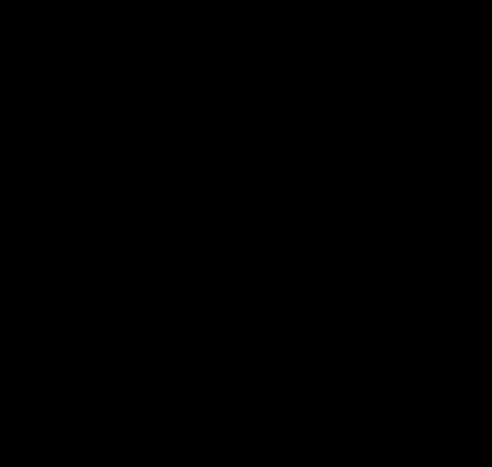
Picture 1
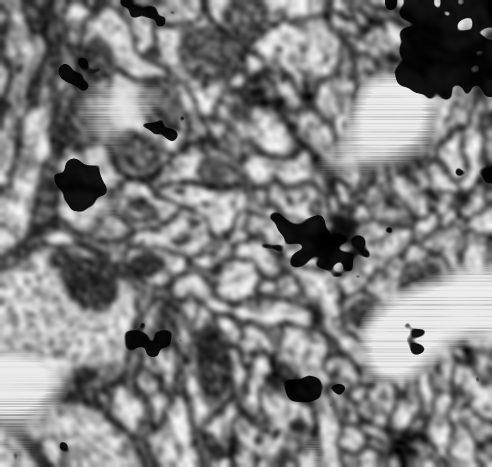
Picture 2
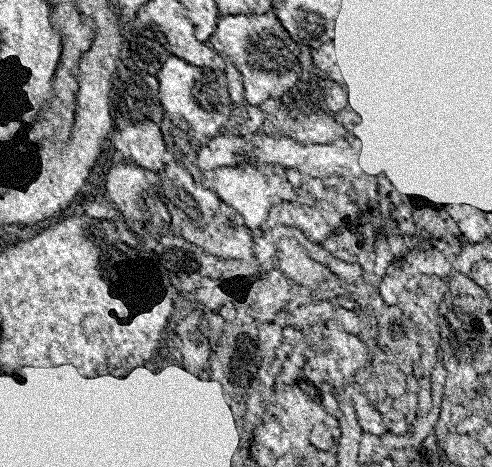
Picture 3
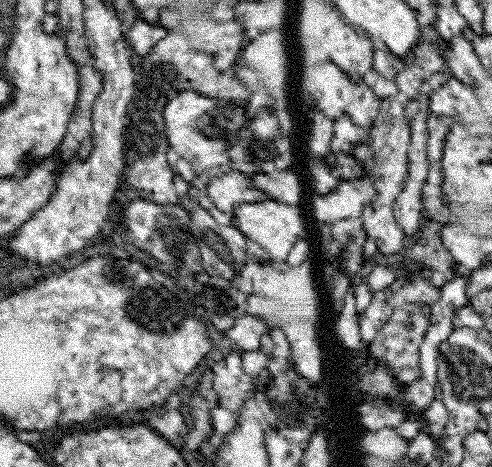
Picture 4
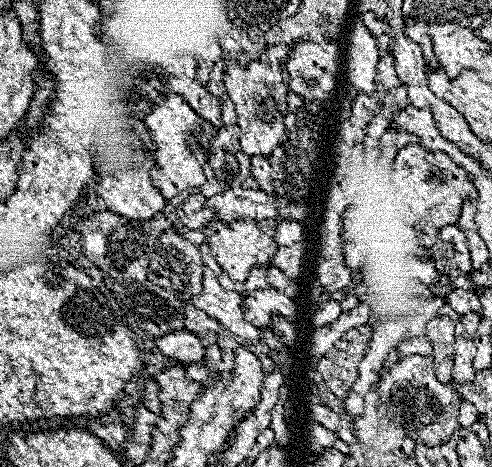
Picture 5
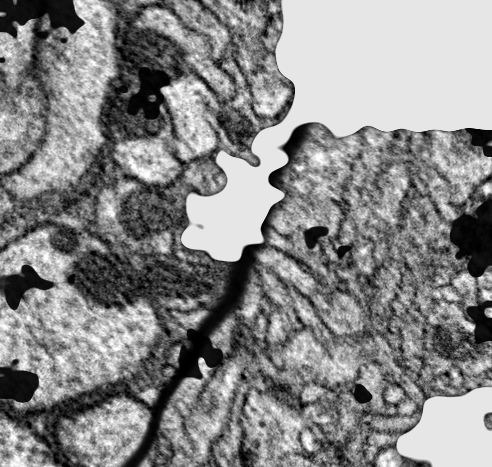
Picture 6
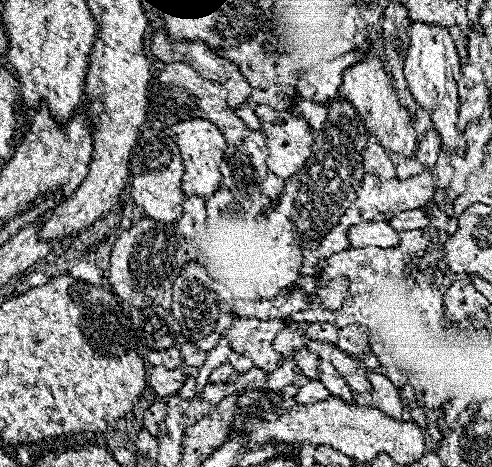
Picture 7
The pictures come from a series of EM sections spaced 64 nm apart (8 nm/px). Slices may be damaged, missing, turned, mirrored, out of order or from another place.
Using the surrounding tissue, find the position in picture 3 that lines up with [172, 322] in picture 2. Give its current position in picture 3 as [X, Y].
[209, 325]

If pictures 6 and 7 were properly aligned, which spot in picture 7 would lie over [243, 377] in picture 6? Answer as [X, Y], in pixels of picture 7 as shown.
[248, 448]

